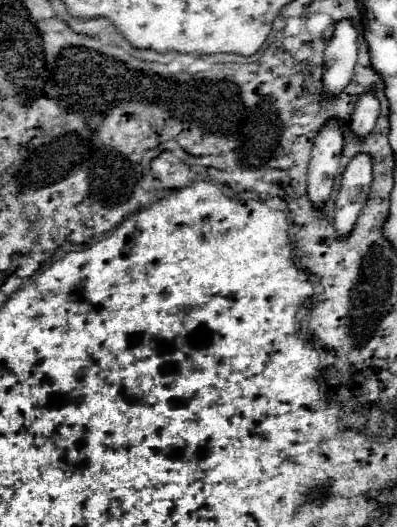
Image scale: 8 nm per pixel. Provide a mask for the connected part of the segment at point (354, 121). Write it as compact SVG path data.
M365 94L357 100L357 106L355 106L355 112L351 116L351 122L349 122L349 130L359 138L367 138L377 122L377 116L379 116L379 102L373 94Z

